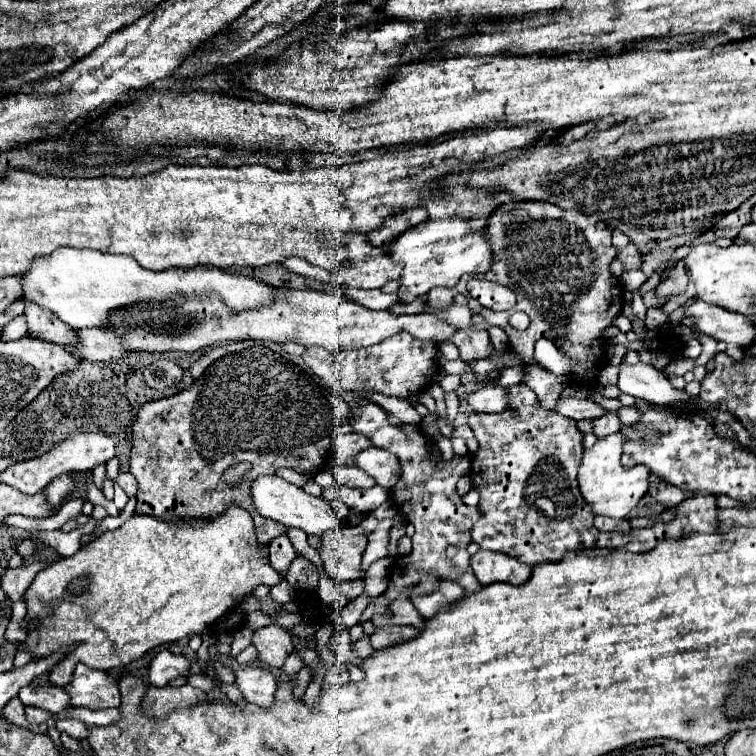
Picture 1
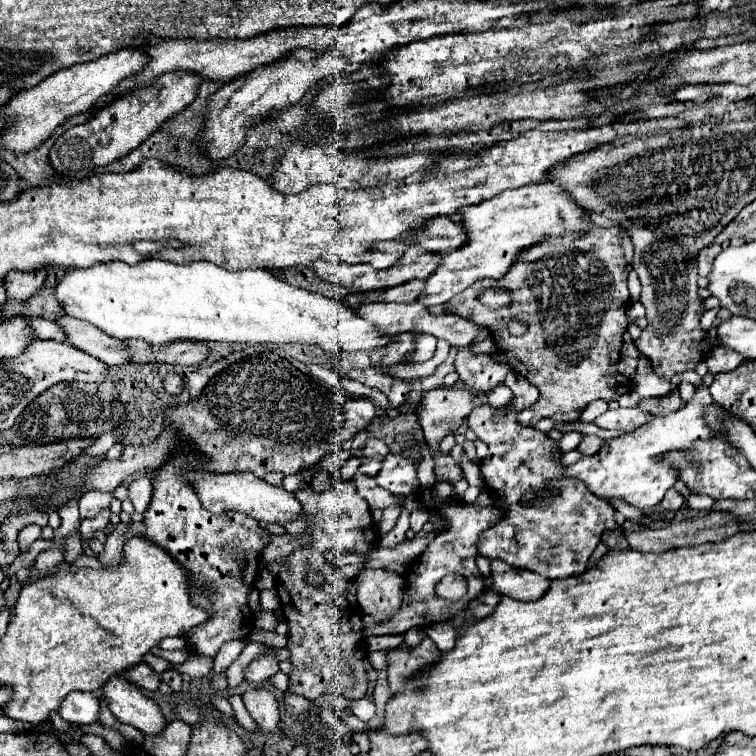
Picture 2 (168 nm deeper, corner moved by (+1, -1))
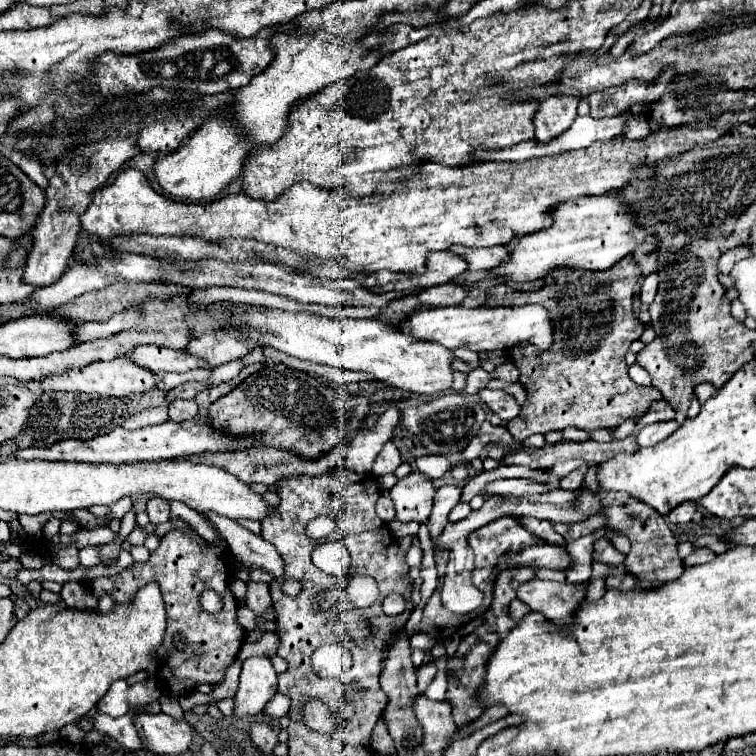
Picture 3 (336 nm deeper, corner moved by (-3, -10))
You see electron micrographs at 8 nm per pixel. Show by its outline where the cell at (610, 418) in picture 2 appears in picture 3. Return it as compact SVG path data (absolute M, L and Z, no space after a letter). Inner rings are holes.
M676 420L650 424L650 426L646 426L646 428L638 434L638 444L640 444L640 446L656 446L658 442L662 442L662 440L668 438L670 434L674 434L676 428L680 428L680 424L678 424Z

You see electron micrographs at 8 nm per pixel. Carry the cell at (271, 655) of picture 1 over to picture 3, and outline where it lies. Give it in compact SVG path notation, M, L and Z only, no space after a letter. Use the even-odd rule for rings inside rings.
M254 656L242 662L240 688L234 696L234 718L256 716L276 694L276 670L268 656Z

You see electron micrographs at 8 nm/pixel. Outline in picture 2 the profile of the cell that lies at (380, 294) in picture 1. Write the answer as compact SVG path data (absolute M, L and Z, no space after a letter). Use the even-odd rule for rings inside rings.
M406 281L396 287L388 287L382 291L382 301L384 303L414 303L416 293L424 289L424 281Z

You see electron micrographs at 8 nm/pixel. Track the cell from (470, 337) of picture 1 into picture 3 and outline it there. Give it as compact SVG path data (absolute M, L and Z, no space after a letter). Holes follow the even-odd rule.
M484 388L484 390L478 392L478 396L504 422L510 422L512 418L516 418L520 414L518 402L508 392L504 392L504 390L488 390L488 388Z

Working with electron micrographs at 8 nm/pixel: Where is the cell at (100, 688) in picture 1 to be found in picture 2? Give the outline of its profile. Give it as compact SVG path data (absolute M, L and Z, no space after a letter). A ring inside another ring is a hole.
M112 675L98 691L94 691L98 699L106 701L112 715L120 723L128 723L140 729L146 735L156 735L164 731L166 719L158 705L144 697L136 685L132 685L126 677Z

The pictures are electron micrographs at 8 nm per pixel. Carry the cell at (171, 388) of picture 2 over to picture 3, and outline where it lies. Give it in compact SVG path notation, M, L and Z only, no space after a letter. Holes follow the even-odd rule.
M174 400L170 404L168 410L168 418L172 422L182 422L182 420L190 420L198 414L198 404L194 400Z

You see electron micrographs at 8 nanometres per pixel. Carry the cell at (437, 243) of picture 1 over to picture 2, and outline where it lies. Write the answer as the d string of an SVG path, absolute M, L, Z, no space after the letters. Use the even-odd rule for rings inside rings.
M532 183L518 189L508 189L488 201L464 207L460 209L460 221L456 225L464 229L468 241L458 249L436 253L440 257L438 269L426 279L426 287L416 301L426 307L448 303L476 279L500 279L522 249L540 243L548 235L564 235L568 231L584 233L588 223L590 221L584 219L584 209L572 203L572 199L552 183Z

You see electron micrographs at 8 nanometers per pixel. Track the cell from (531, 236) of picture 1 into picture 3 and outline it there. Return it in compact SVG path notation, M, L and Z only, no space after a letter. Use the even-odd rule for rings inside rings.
M632 256L622 258L612 270L606 272L580 272L580 270L560 270L560 274L548 274L546 286L538 292L514 292L502 298L490 296L490 306L522 306L522 304L542 304L556 322L556 342L552 350L538 350L532 344L520 344L510 350L510 358L520 368L520 384L524 386L528 398L522 404L522 412L518 418L510 420L508 432L514 440L522 442L532 434L546 434L552 430L564 430L568 426L578 426L586 432L598 428L616 428L628 418L642 418L652 402L664 400L664 396L656 388L642 388L634 384L628 376L628 364L624 360L626 350L634 340L640 340L646 324L638 322L632 310L632 296L638 278L642 276L640 266Z

